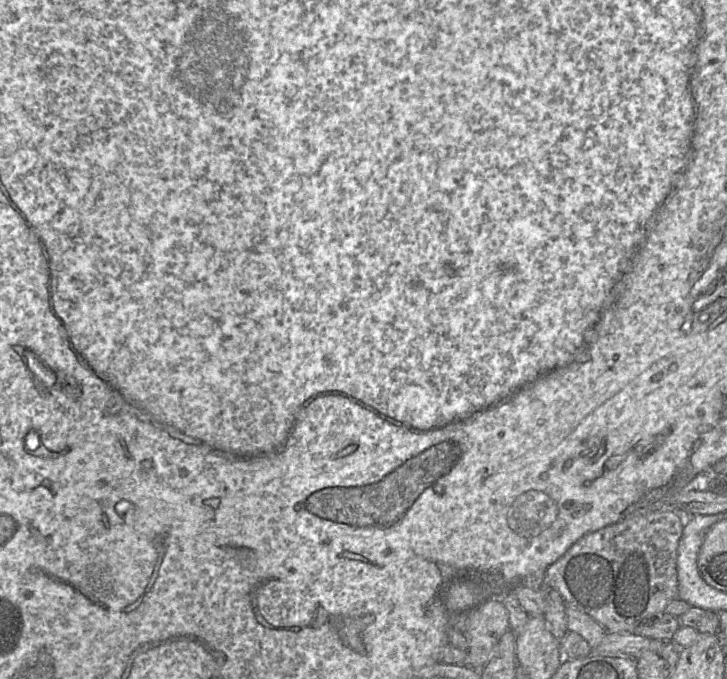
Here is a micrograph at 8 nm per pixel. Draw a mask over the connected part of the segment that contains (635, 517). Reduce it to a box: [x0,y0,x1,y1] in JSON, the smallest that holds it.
[544,510,683,635]

